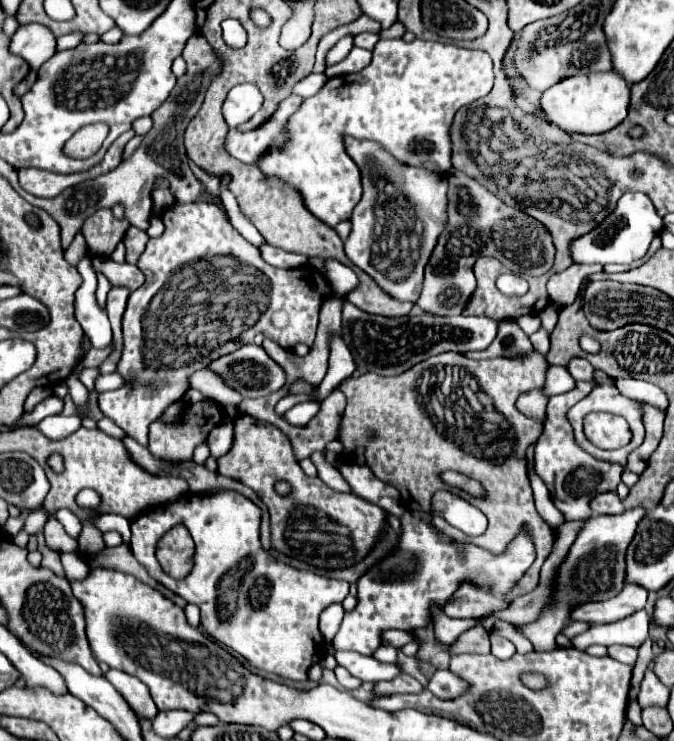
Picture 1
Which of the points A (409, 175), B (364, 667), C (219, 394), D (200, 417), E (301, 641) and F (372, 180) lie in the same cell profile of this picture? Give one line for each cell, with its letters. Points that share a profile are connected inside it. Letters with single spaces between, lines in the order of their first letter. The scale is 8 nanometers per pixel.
A F
B
C
D
E

